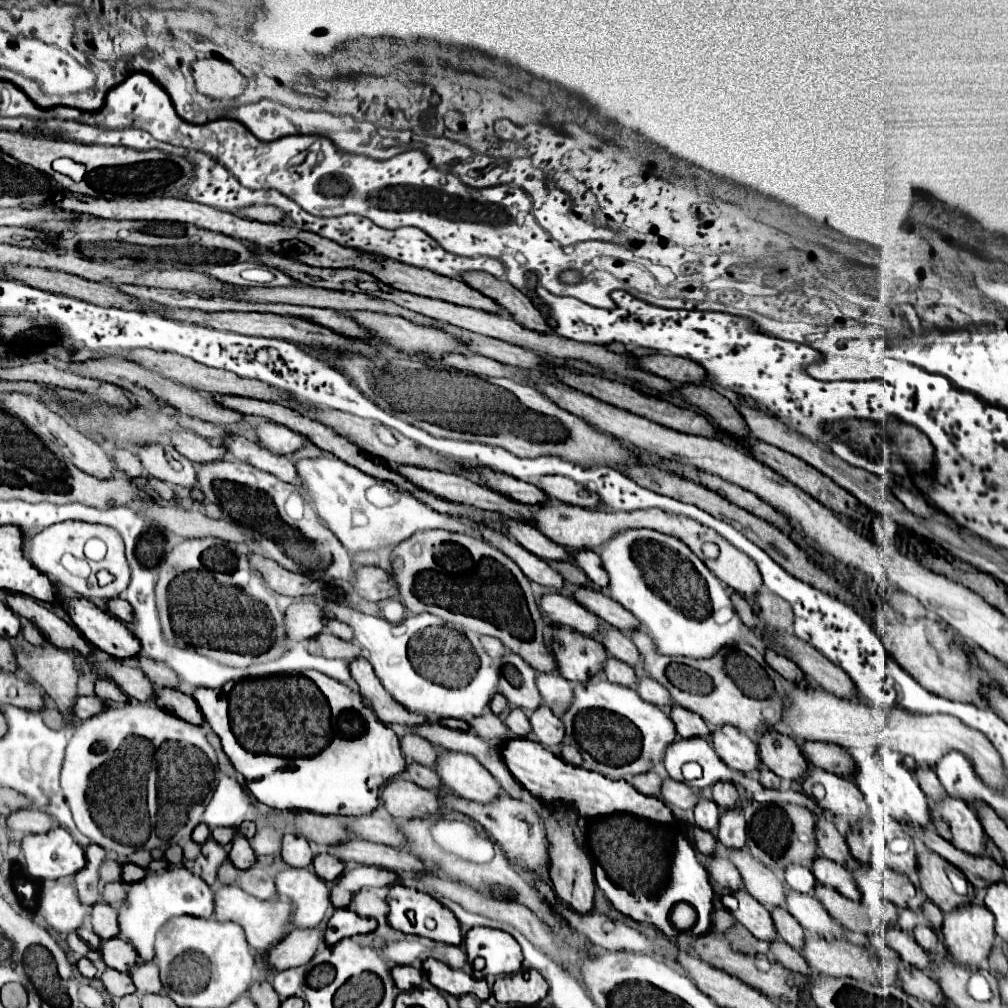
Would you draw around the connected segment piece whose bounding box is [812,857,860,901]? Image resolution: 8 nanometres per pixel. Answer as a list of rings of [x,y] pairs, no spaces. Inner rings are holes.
[[[818,857],[814,861],[812,871],[814,871],[814,877],[822,885],[836,889],[840,895],[844,895],[844,897],[848,897],[852,901],[858,901],[860,899],[860,889],[856,889],[856,883],[852,881],[852,875],[842,865]]]

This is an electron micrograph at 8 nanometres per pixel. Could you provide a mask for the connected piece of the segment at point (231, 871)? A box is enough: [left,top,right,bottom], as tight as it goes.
[218,861,238,885]

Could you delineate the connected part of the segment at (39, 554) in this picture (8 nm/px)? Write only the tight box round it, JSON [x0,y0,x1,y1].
[26,521,130,609]

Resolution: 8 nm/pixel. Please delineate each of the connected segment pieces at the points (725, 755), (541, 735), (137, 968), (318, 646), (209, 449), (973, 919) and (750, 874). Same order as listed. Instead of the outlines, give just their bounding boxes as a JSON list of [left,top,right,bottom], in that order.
[[712,725,762,773],[530,705,564,755],[130,961,162,995],[310,633,362,661],[172,431,228,463],[942,905,994,969],[718,843,788,911]]

